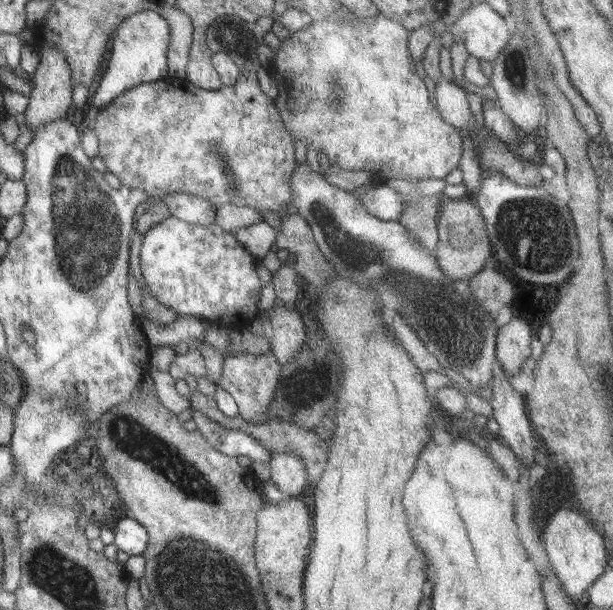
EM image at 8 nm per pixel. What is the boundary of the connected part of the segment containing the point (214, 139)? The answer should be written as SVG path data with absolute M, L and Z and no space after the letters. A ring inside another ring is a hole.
M242 70L237 84L223 85L218 90L203 90L192 84L186 78L174 78L170 75L164 79L152 83L145 83L136 86L130 90L124 91L117 96L110 104L99 108L98 117L94 122L92 130L96 133L99 142L98 157L102 158L106 168L115 174L122 185L130 188L139 188L149 194L150 197L162 197L172 195L174 193L190 194L198 198L207 198L212 206L217 209L221 204L229 202L234 206L247 206L253 208L259 213L278 214L281 218L291 216L292 208L292 187L291 176L295 171L298 163L296 162L296 154L294 141L290 132L284 127L282 117L275 107L272 100L260 87L257 75L250 70Z

